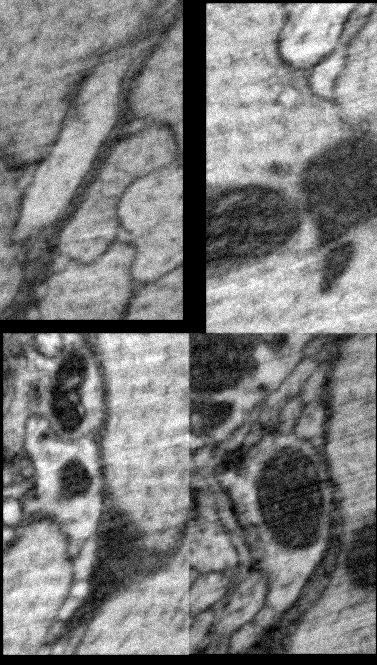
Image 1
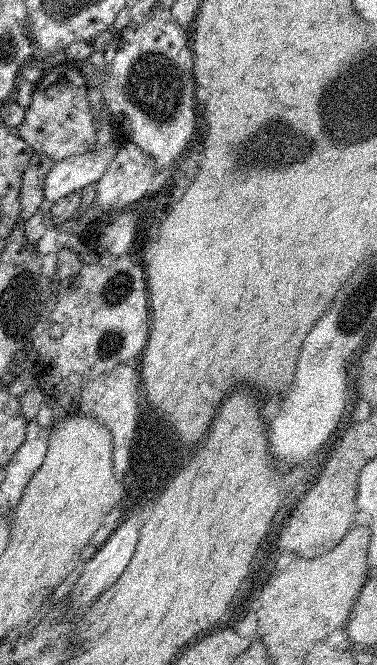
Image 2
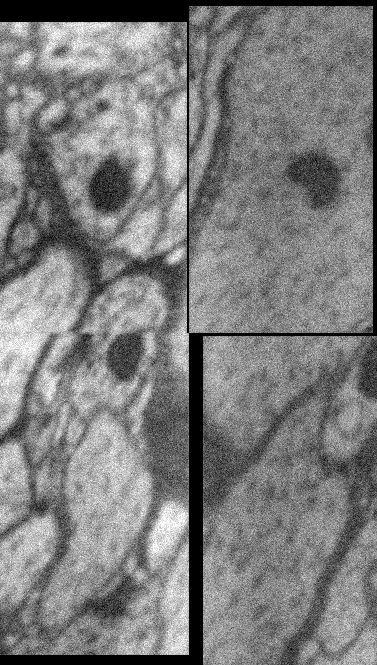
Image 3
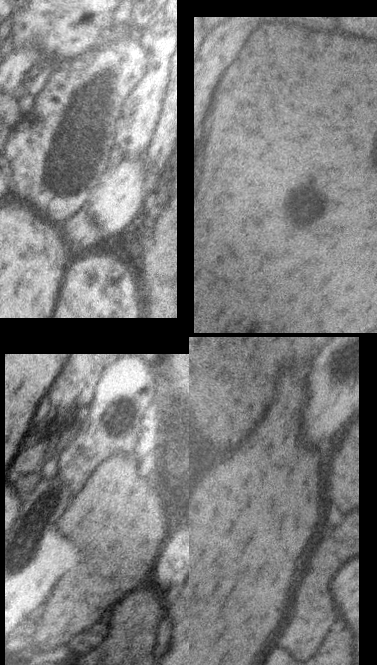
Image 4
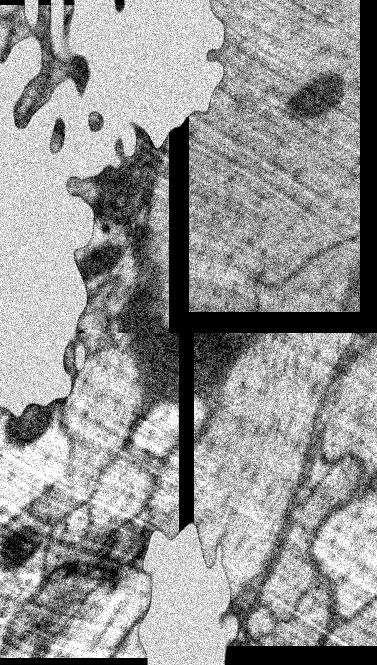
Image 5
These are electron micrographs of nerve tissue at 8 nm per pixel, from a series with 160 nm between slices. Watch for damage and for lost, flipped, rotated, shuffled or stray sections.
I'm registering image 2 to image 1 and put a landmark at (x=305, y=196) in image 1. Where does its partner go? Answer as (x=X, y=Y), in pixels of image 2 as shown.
(x=318, y=125)

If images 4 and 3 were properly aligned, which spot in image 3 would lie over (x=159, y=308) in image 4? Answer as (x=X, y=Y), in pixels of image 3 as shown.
(x=201, y=293)

